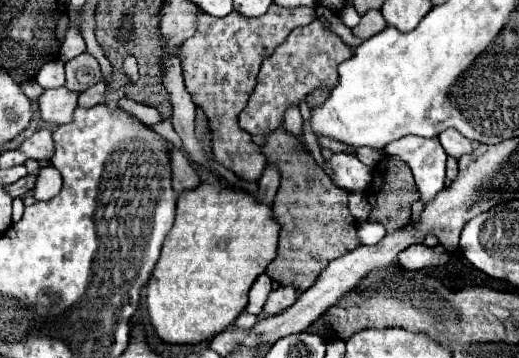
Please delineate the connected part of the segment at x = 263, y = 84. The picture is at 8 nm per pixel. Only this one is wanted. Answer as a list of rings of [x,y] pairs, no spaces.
[[[319,19],[305,27],[293,29],[275,53],[261,65],[255,91],[239,115],[241,129],[251,135],[265,135],[267,131],[273,131],[273,127],[279,127],[287,103],[299,103],[299,99],[305,99],[317,87],[331,89],[337,79],[337,65],[349,59],[349,55],[351,49],[333,31],[325,29]]]

